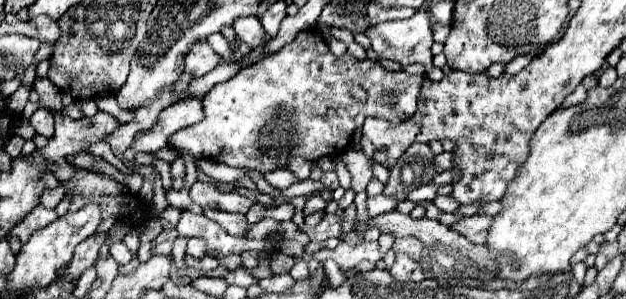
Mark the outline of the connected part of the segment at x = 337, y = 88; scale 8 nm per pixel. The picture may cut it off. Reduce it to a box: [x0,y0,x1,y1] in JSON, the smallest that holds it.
[170,29,424,173]

